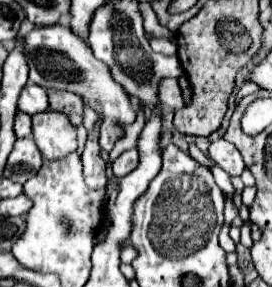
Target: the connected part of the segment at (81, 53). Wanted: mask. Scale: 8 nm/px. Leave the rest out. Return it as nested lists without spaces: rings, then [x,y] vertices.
[[[49,25],[49,27],[35,27],[25,37],[25,51],[29,53],[29,81],[43,89],[57,89],[57,91],[71,91],[83,99],[87,105],[101,115],[99,144],[110,152],[119,137],[123,137],[123,127],[135,121],[135,107],[131,105],[129,95],[125,89],[113,79],[109,65],[99,61],[87,41],[75,35],[69,27],[63,25]]]

